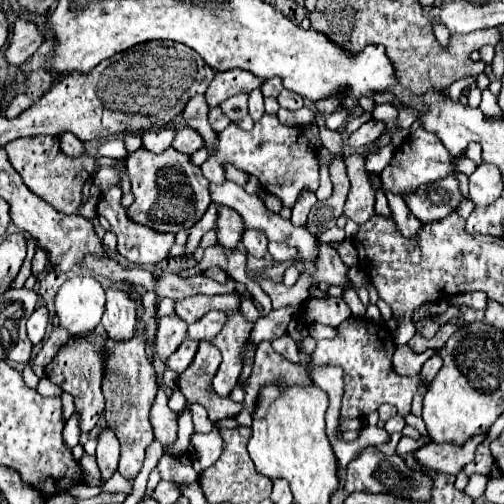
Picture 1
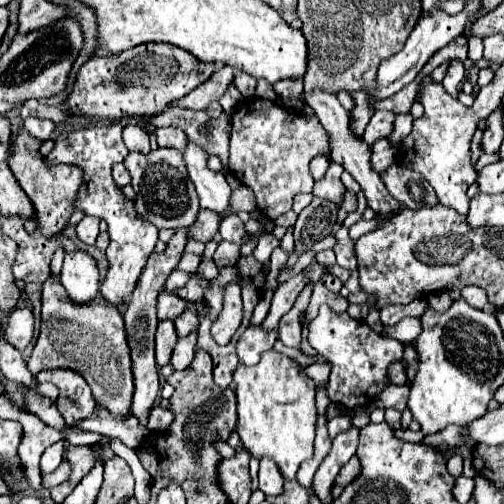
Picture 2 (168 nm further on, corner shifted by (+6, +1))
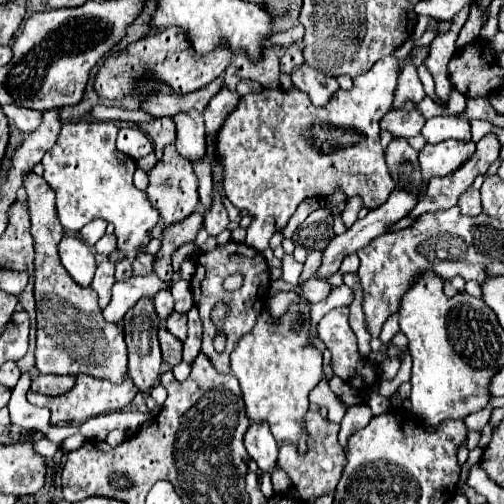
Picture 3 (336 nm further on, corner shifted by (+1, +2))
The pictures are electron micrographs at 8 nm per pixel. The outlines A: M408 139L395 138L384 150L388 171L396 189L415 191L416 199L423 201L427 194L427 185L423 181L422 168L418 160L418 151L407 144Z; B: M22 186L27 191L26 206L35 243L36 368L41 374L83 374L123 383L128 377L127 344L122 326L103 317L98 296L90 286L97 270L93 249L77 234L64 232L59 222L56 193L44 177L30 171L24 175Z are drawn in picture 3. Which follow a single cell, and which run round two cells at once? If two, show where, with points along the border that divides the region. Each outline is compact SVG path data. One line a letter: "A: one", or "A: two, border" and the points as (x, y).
A: one
B: two, border (68, 234), (58, 243), (60, 262), (76, 282), (83, 287), (90, 286)

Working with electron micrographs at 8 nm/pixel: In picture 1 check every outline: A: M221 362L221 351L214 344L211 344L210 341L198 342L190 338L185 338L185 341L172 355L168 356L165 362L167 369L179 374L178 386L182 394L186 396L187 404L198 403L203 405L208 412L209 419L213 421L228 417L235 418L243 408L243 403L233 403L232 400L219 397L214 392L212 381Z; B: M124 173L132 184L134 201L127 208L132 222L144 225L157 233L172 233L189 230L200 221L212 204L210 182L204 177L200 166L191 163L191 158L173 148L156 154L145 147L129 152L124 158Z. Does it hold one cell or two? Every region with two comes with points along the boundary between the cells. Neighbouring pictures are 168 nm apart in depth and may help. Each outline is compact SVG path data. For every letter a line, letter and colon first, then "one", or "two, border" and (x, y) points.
A: two, border (198, 342), (192, 360), (179, 374)
B: one

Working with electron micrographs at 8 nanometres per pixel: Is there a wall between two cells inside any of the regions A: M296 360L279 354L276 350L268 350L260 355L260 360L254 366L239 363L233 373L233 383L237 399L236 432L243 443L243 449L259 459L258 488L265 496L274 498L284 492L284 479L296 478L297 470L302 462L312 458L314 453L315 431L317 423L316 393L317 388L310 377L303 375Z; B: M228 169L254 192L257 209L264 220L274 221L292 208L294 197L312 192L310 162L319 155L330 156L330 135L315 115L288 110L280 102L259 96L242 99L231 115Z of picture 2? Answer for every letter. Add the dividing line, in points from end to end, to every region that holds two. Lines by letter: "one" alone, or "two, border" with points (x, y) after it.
A: two, border (259, 459), (263, 456), (268, 456), (285, 478)
B: one

